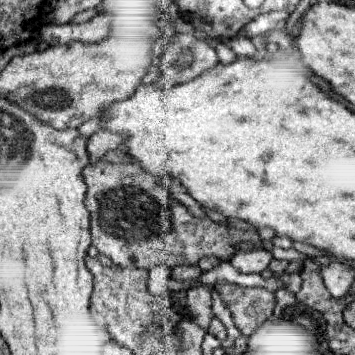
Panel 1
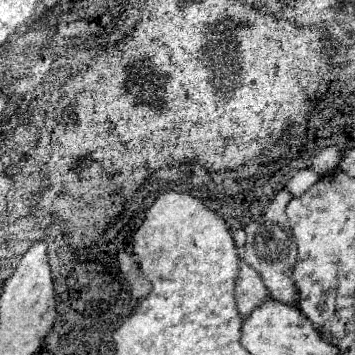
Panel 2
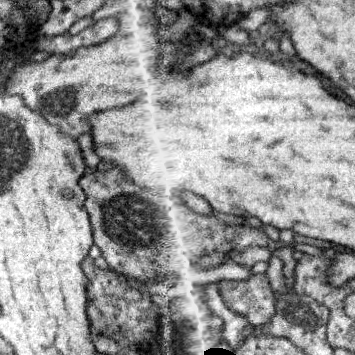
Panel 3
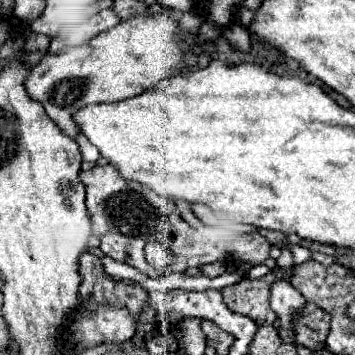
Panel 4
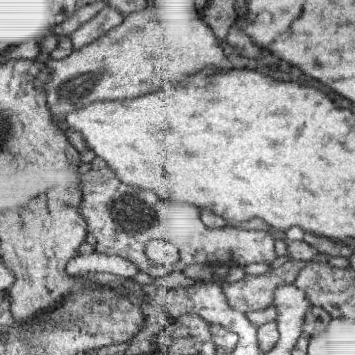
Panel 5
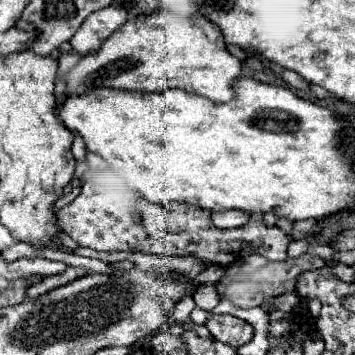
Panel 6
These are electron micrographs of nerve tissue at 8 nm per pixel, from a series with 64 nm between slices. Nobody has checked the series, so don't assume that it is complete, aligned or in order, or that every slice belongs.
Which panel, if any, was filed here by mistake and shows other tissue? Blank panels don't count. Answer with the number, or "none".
2

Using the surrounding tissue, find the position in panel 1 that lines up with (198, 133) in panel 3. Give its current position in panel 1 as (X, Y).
(199, 140)

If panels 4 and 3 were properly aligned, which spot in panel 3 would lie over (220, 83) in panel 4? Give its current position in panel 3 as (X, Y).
(219, 76)

